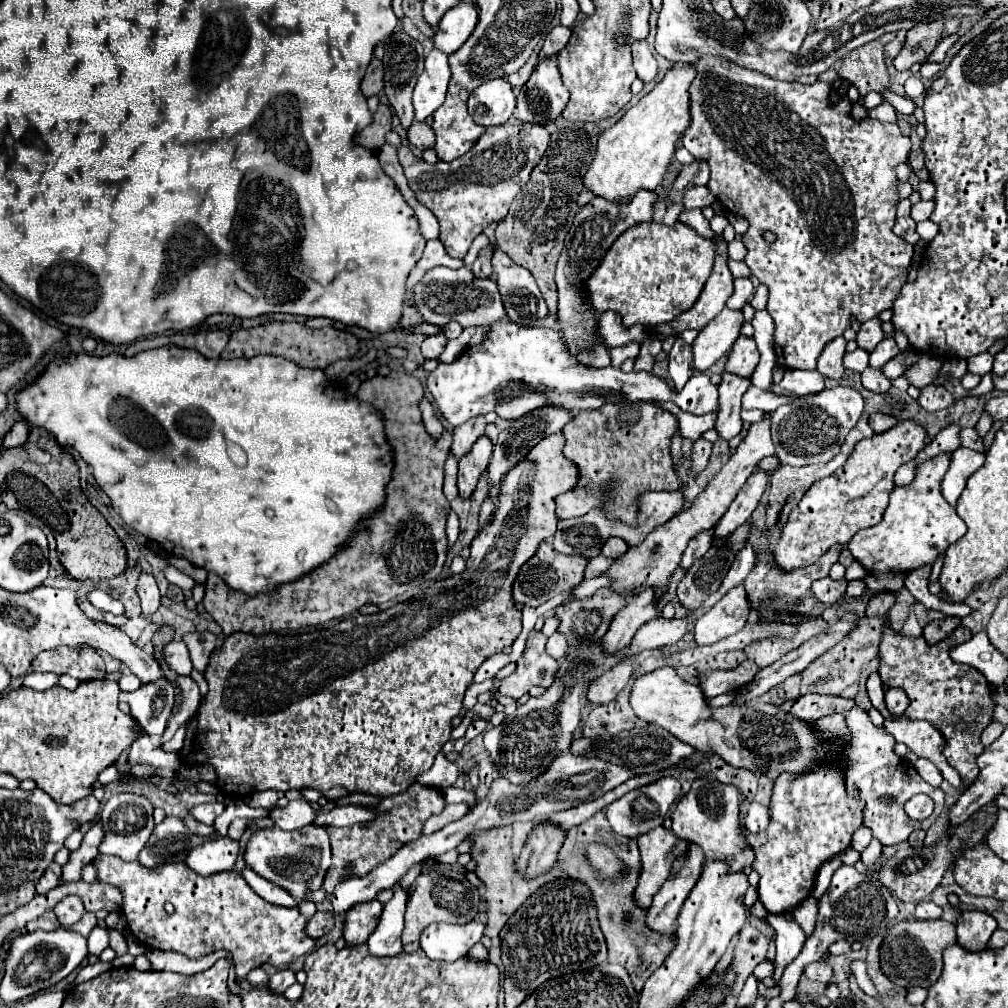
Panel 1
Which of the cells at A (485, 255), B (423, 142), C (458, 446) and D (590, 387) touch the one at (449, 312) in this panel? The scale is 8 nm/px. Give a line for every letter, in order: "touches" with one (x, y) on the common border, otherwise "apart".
A: touches (478, 276)
B: apart
C: apart
D: touches (498, 320)

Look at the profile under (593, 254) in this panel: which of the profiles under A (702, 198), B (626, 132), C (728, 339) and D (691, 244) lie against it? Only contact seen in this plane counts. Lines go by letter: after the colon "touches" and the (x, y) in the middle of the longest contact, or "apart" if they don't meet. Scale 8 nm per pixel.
A: apart
B: touches (623, 204)
C: apart
D: touches (601, 263)

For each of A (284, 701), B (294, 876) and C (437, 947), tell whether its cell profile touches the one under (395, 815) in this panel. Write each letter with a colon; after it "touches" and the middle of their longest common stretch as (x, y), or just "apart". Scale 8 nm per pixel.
A: touches (399, 792)
B: touches (330, 857)
C: apart

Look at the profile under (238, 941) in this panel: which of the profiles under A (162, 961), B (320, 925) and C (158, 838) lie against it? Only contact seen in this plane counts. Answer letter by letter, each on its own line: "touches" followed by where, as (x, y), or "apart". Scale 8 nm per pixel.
A: touches (188, 956)
B: touches (307, 933)
C: touches (158, 866)

